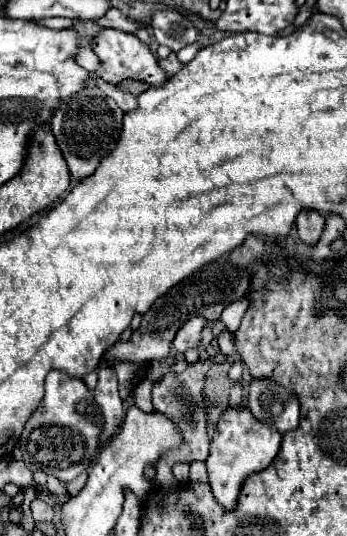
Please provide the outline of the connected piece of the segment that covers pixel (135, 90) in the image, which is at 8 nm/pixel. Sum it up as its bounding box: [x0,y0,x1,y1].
[118,80,150,94]

